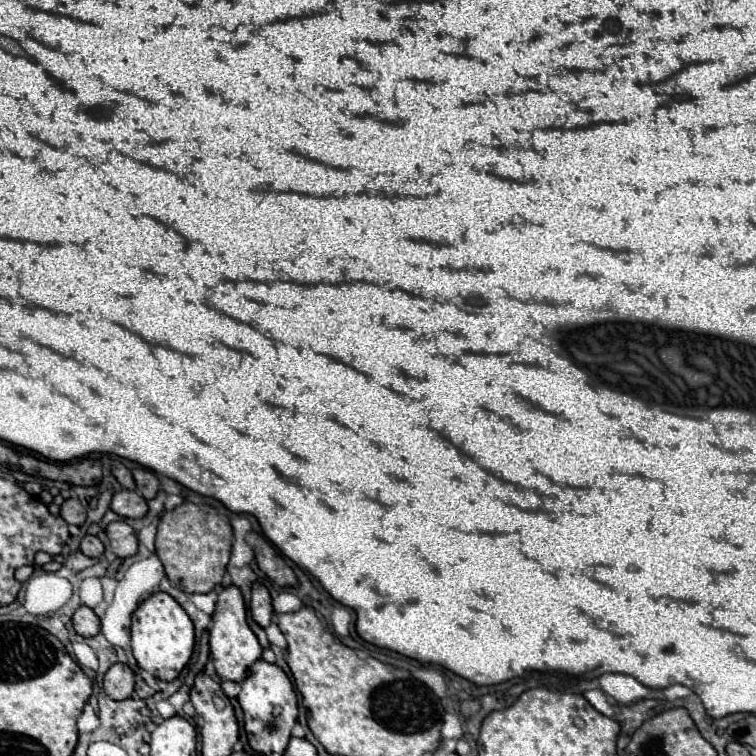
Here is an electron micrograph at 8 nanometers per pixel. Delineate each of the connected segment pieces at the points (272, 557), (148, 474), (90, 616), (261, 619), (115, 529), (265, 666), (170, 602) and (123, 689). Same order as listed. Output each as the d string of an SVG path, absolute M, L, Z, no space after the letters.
M249 532L245 536L245 542L255 550L255 558L261 572L265 572L279 586L297 586L297 578L291 566L285 562L283 554L279 554L277 548L265 536L257 532Z
M135 468L133 470L133 478L137 484L137 492L145 498L145 500L153 500L157 490L159 490L159 480L151 470L145 468Z
M81 606L81 608L73 614L73 628L75 628L75 632L77 632L79 636L91 638L91 636L99 634L99 630L101 630L101 620L99 620L99 616L97 616L91 608Z
M255 582L253 584L253 596L251 596L251 616L253 620L267 628L273 620L273 606L271 606L271 596L269 596L269 590L261 584L261 582Z
M123 520L111 522L105 532L111 542L113 554L117 554L119 558L137 554L137 536L135 536L135 530L127 522L123 522Z
M257 660L251 666L249 676L241 682L241 692L237 700L245 714L245 732L247 732L251 748L259 754L271 754L271 752L283 754L291 738L291 728L297 720L297 712L299 712L297 694L287 674L277 664Z
M165 592L149 596L133 612L131 622L131 650L137 664L159 680L175 680L193 654L195 632L187 612Z
M113 664L103 678L103 688L113 700L125 700L133 696L135 674L127 664Z

